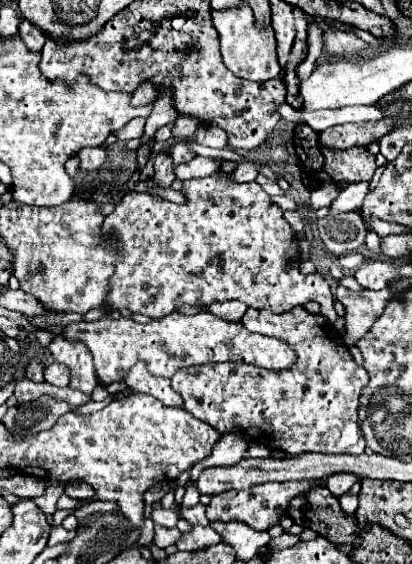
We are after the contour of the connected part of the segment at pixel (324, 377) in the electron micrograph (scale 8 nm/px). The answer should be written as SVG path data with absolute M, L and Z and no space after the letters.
M300 305L286 313L248 309L240 323L248 331L286 341L296 353L296 363L284 371L268 371L242 362L194 365L176 371L176 375L172 377L172 389L184 399L184 409L192 413L196 419L212 425L220 435L230 433L234 427L238 427L250 443L262 443L270 449L282 449L288 455L300 455L308 451L334 455L362 455L366 443L358 427L358 397L362 387L368 383L368 373L364 367L354 363L352 355L348 353L348 347L340 339L340 333L334 327L330 327L330 323L326 323L326 317L312 315Z

